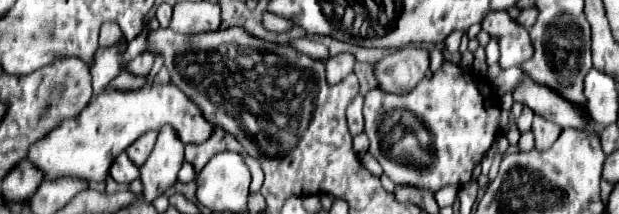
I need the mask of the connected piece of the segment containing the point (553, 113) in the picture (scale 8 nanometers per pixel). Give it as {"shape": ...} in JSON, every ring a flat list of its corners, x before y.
{"shape":[[524,77,520,85,512,91,514,103,526,105,534,111,534,115,544,117,546,121,554,121,562,127,582,127,582,121,592,121,588,113,582,113,582,109,574,109,574,105,566,105,558,93,552,89,546,89,538,83,534,83,530,77]]}

